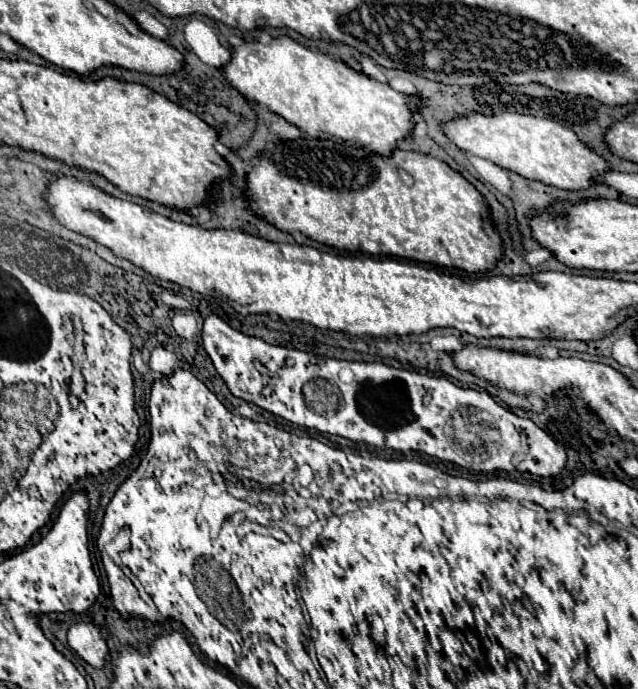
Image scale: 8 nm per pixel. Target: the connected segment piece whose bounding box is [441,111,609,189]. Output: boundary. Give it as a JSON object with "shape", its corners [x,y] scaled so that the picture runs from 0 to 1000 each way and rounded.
{"shape":[[[741,161],[735,167],[719,167],[701,179],[691,179],[691,187],[719,216],[773,234],[776,239],[823,260],[839,260],[876,274],[917,274],[929,263],[926,254],[933,248],[955,245],[955,239],[917,208],[911,208],[895,187],[854,170],[798,161],[760,167]]]}

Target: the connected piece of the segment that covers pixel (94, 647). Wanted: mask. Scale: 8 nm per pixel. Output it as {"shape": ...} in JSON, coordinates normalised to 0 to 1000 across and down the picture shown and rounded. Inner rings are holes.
{"shape":[[[118,904],[105,916],[105,933],[143,968],[161,968],[171,939],[158,910],[146,904]]]}

